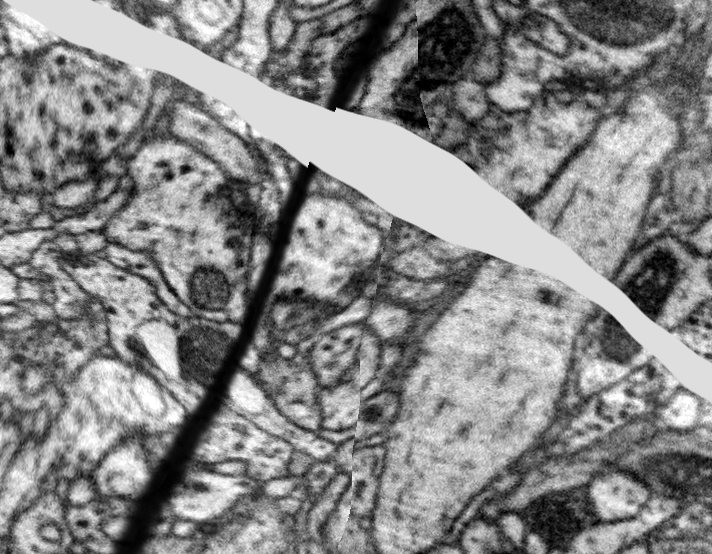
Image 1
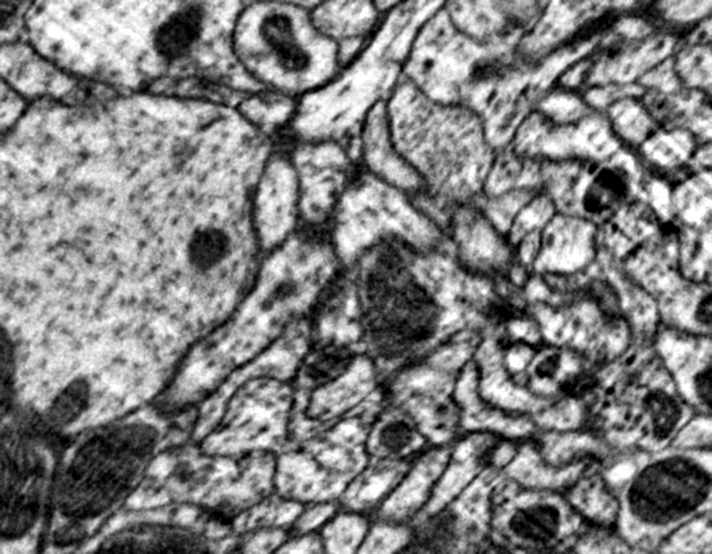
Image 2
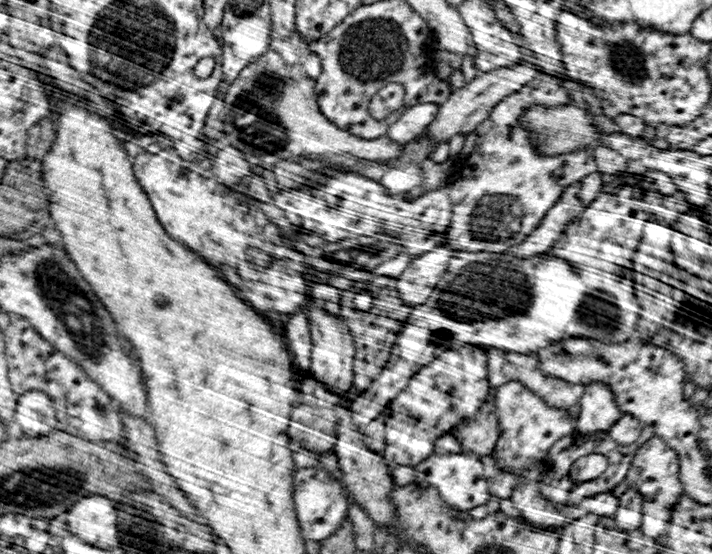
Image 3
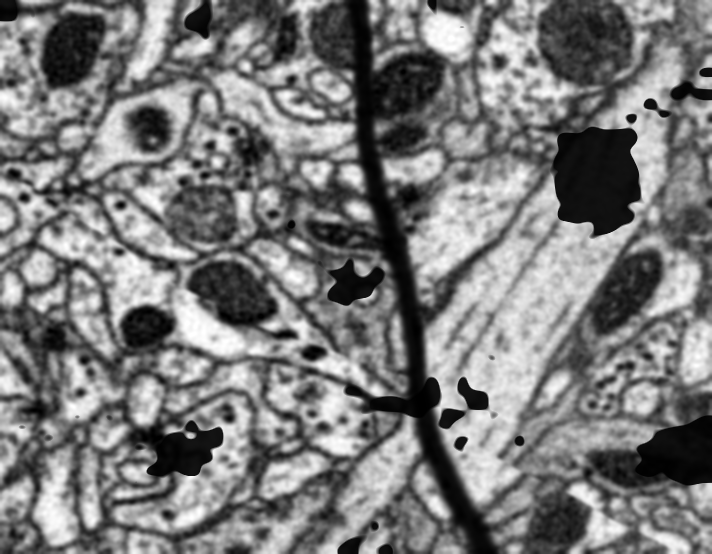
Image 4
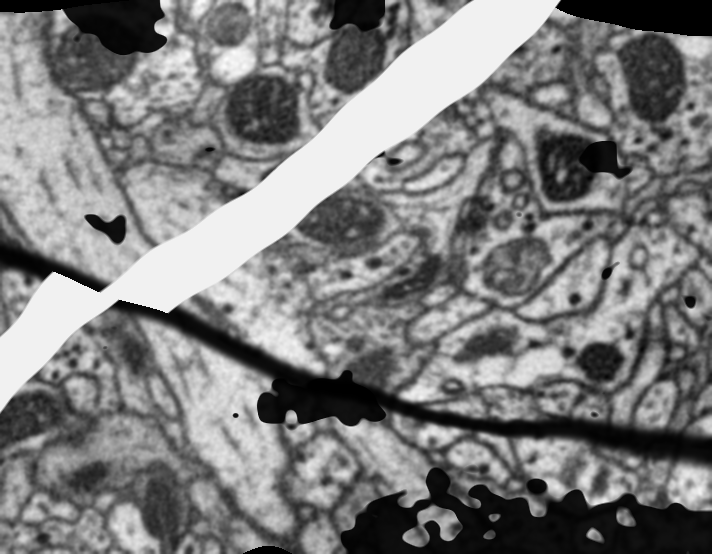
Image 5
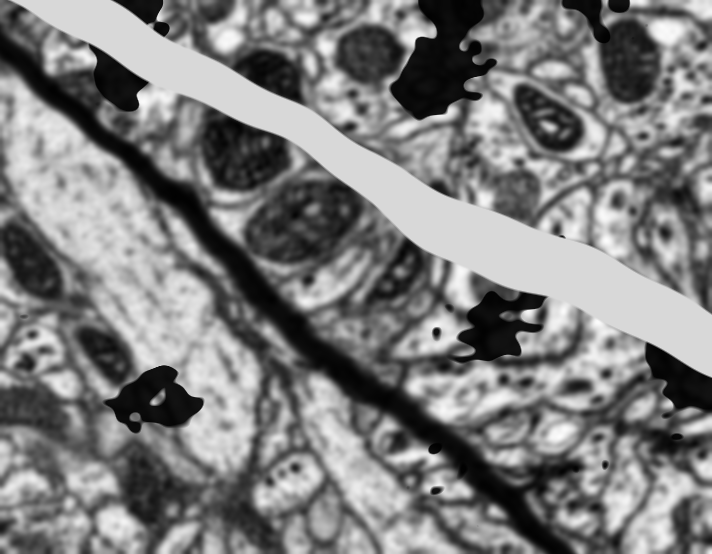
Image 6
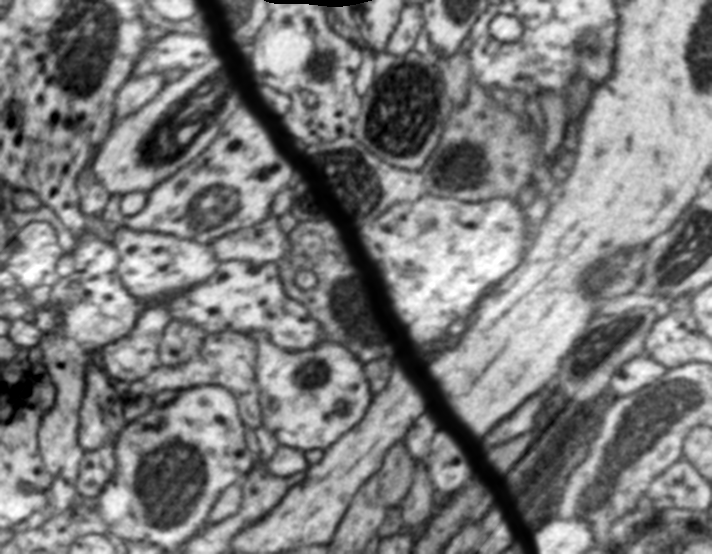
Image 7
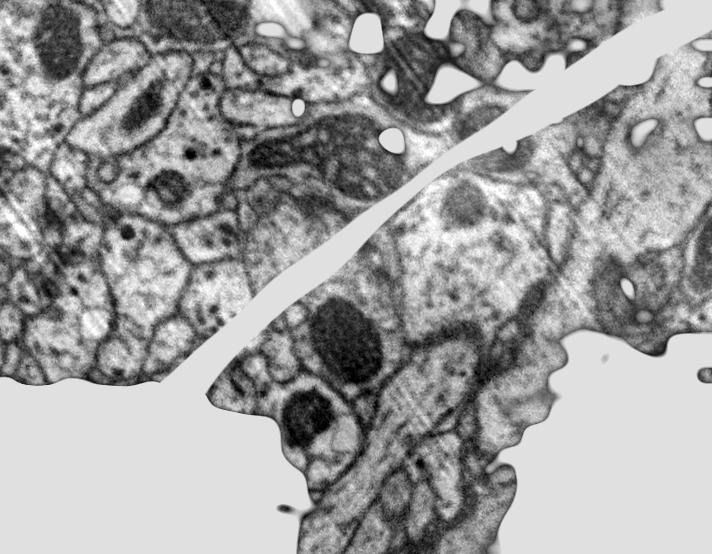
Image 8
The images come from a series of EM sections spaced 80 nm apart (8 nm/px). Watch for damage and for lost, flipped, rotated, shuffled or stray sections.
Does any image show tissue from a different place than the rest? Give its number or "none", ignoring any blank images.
2

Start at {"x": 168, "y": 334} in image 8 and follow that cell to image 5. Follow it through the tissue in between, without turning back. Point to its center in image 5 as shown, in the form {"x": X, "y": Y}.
{"x": 555, "y": 400}

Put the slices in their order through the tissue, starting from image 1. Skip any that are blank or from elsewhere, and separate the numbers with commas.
1, 3, 4, 5, 6, 7, 8

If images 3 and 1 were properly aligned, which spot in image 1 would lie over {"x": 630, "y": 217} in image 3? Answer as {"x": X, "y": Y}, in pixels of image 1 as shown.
{"x": 86, "y": 282}

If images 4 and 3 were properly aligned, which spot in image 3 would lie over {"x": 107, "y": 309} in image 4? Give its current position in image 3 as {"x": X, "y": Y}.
{"x": 639, "y": 293}

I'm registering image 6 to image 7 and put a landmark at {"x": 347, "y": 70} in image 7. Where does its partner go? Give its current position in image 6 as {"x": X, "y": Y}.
{"x": 335, "y": 59}

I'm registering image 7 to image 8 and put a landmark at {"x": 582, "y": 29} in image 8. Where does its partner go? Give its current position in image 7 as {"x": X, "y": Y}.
{"x": 570, "y": 46}

